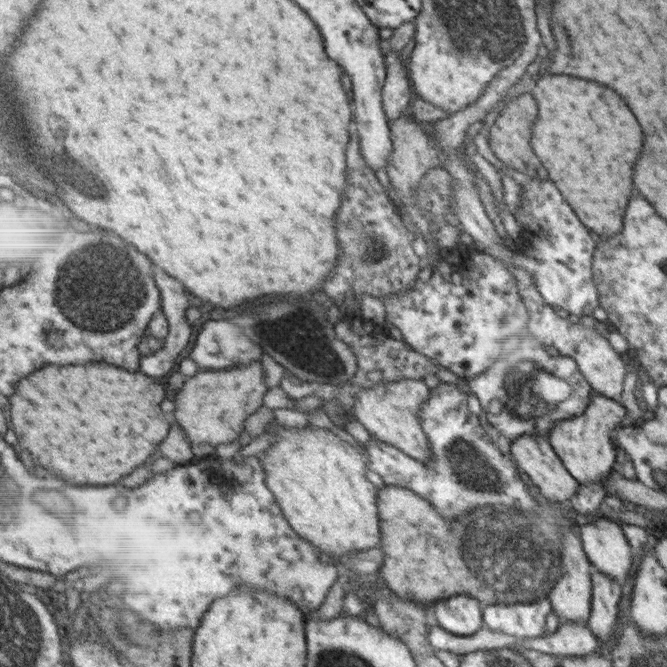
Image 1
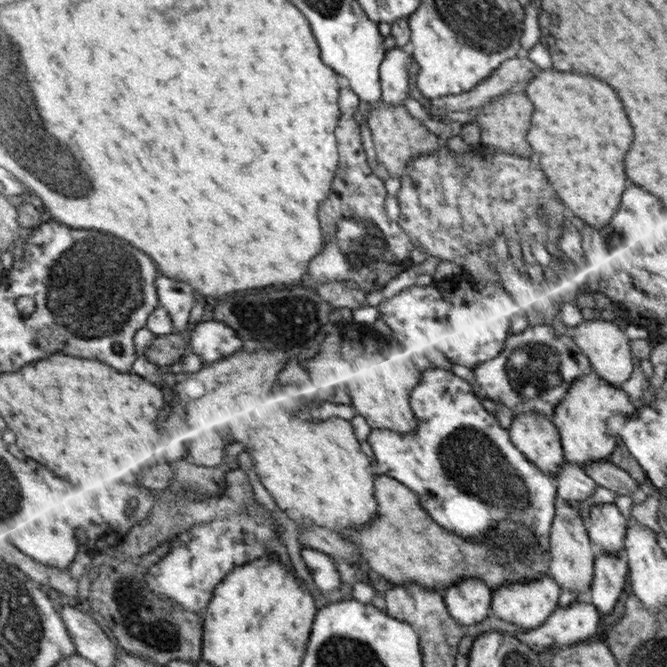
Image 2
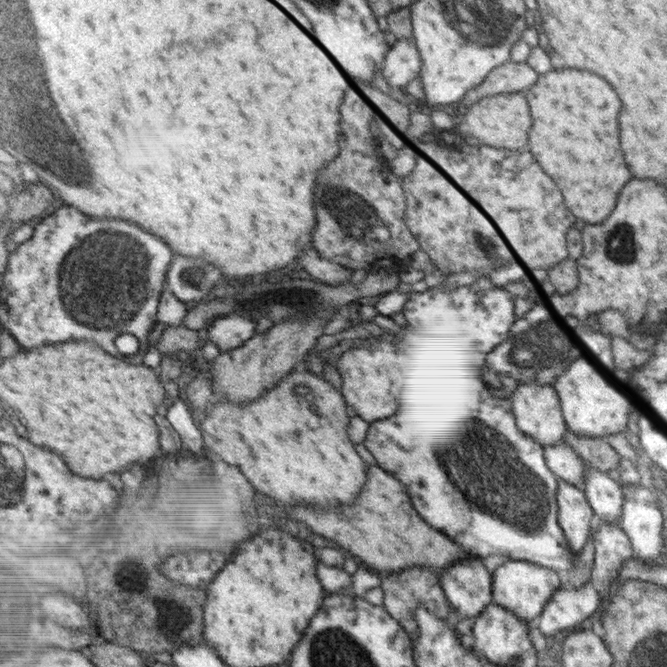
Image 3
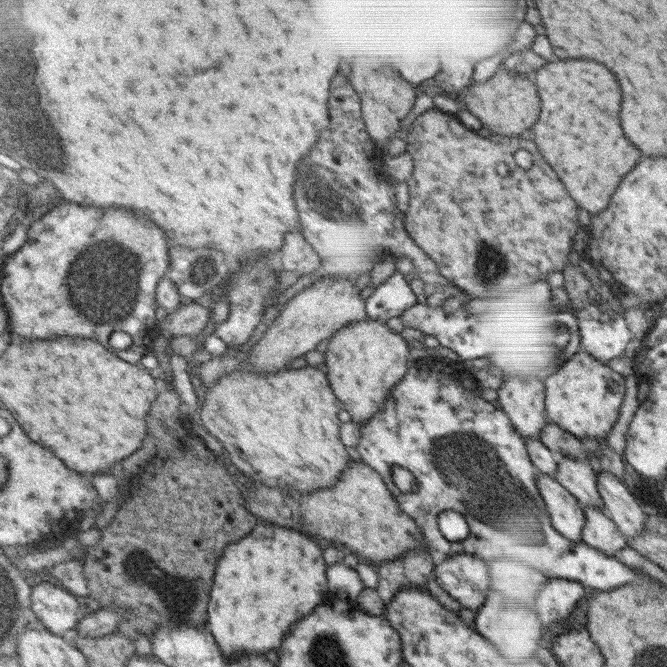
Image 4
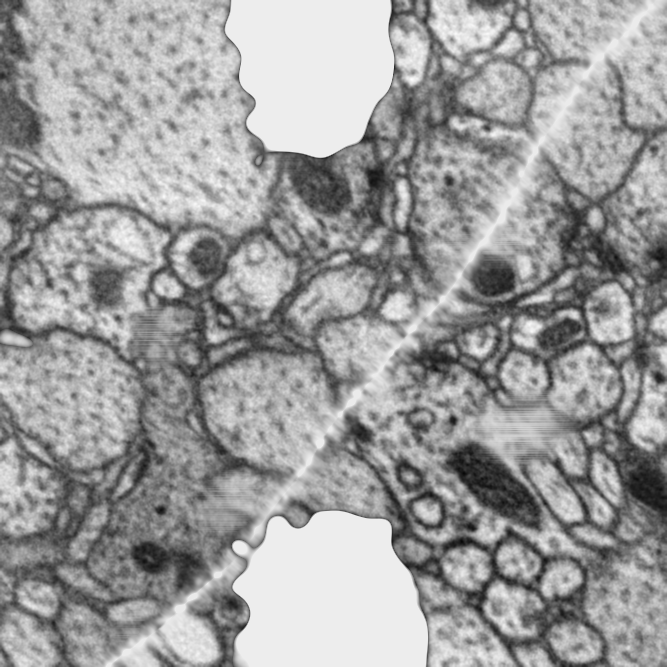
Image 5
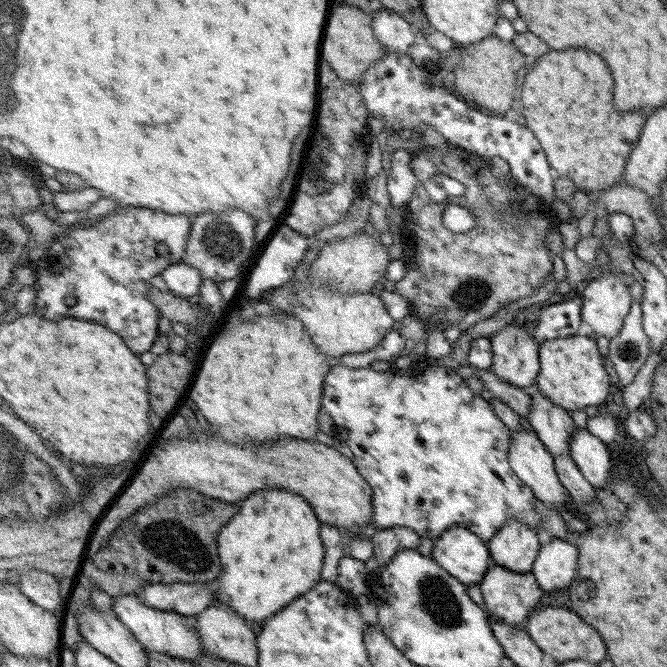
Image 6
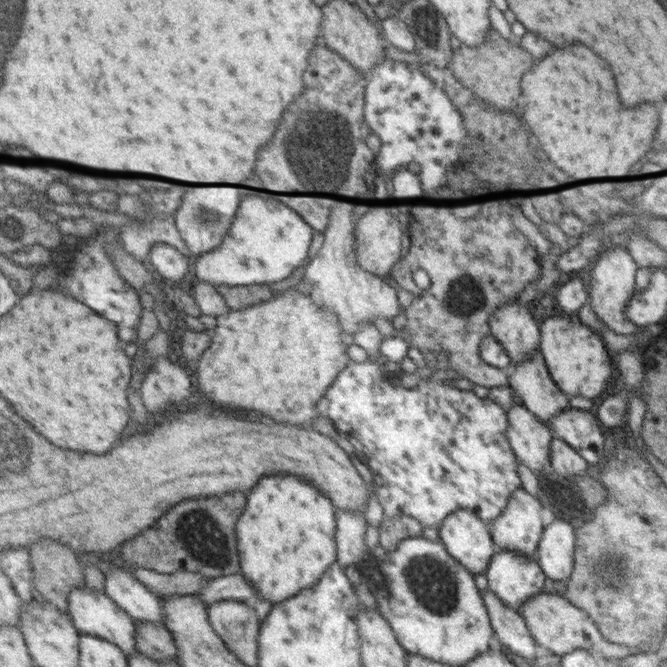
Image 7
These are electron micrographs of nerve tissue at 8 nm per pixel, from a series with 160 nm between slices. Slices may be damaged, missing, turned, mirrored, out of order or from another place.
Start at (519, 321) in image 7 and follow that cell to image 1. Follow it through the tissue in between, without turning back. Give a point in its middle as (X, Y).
(534, 453)

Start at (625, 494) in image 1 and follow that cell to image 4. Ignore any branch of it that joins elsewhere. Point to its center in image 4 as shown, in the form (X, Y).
(560, 441)

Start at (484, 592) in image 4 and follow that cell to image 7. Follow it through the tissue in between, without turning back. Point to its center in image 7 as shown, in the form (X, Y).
(466, 536)

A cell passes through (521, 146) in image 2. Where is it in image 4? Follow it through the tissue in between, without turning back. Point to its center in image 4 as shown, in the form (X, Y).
(509, 104)

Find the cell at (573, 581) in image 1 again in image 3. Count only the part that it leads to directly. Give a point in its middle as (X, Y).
(576, 517)

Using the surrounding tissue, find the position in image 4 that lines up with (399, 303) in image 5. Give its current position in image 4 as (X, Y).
(401, 300)

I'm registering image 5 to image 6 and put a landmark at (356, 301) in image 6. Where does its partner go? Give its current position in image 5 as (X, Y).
(363, 308)

